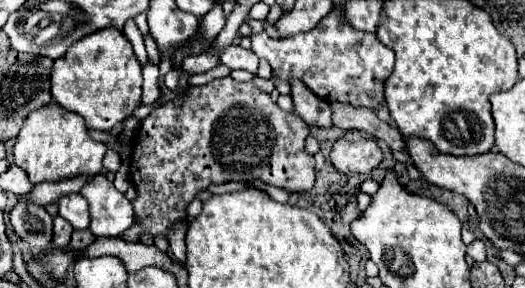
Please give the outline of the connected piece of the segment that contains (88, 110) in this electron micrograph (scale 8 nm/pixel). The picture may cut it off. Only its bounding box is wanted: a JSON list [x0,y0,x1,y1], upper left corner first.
[51,28,141,132]

